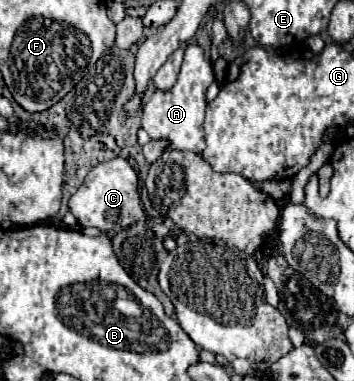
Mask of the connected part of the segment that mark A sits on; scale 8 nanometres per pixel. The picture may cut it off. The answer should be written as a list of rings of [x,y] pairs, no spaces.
[[[188,44],[184,52],[184,62],[178,74],[176,84],[168,92],[154,92],[150,102],[144,108],[142,116],[142,128],[150,134],[150,138],[168,138],[170,148],[168,150],[190,150],[196,154],[202,154],[206,148],[204,142],[204,110],[206,100],[204,92],[214,82],[214,72],[210,62],[204,58],[204,50],[200,44]]]

